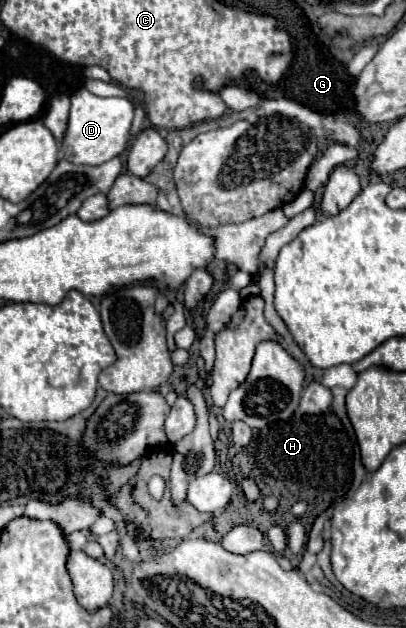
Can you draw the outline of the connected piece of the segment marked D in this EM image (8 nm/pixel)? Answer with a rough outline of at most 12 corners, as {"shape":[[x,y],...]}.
{"shape":[[81,88],[61,150],[99,166],[131,142],[133,104]]}

